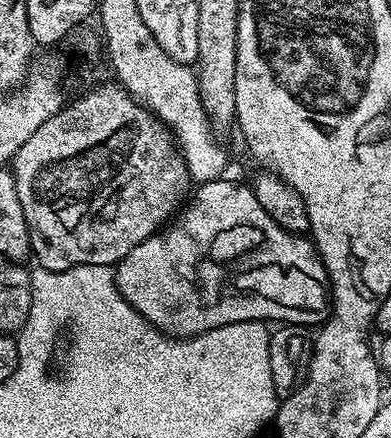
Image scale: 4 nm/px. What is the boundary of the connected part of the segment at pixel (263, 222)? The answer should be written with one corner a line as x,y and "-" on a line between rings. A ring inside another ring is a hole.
217,180
197,185
195,187
196,195
194,195
195,190
191,195
191,198
193,197
192,203
190,203
190,198
187,205
179,211
175,221
165,225
159,232
151,234
146,240
142,240
142,244
138,244
138,248
134,248
134,252
130,252
119,262
115,267
114,277
116,279
116,287
120,289
120,295
159,333
171,336
177,340
193,338
196,334
205,334
207,330
222,328
226,324
238,324
239,322
257,321
265,324
276,322
272,324
287,324
305,328
319,327
322,322
322,315
330,306
330,287
328,284
328,273
322,264
320,253
316,251
316,246
312,243
311,237
304,234
292,234
288,230
282,229
278,224
274,224
274,220
270,220
270,216
266,216
266,208
262,208
258,204
251,185
244,184
244,186
239,186
236,182
224,181

